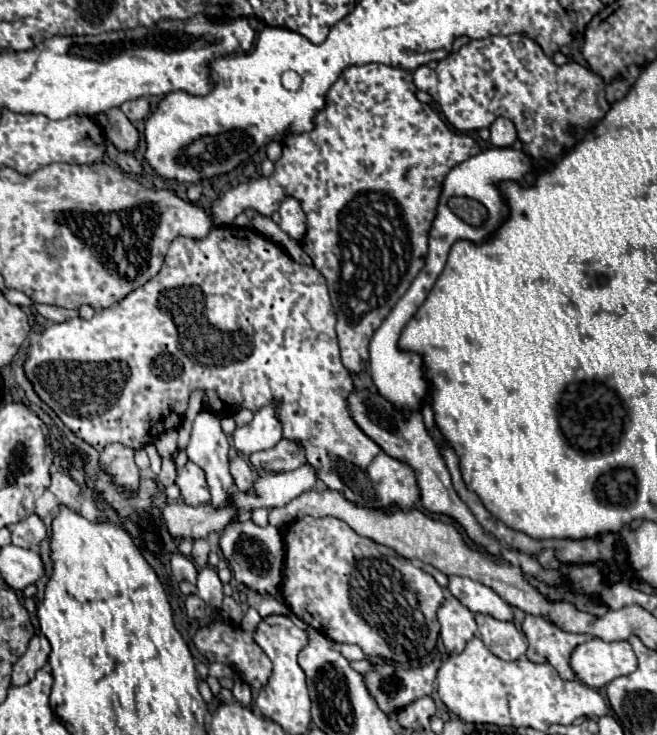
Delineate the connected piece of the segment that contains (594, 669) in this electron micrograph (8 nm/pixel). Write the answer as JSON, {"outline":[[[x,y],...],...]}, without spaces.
{"outline":[[[592,638],[572,652],[570,666],[586,686],[602,688],[618,676],[632,674],[638,662],[628,642],[604,642]]]}

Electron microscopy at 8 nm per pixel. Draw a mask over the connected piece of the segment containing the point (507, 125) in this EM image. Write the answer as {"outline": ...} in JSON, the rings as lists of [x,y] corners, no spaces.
{"outline":[[[498,118],[492,126],[490,126],[490,142],[498,148],[508,148],[518,140],[516,128],[508,118]]]}

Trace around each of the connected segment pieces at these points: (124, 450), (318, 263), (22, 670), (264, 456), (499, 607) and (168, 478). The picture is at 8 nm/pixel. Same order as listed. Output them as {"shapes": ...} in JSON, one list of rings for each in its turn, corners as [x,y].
{"shapes":[[[[110,444],[102,450],[100,462],[110,474],[114,474],[114,478],[120,486],[126,486],[132,490],[138,486],[140,472],[138,472],[138,466],[134,464],[132,448],[122,446],[122,444]]],[[[364,64],[346,68],[326,94],[326,106],[314,116],[314,128],[304,134],[286,134],[282,156],[272,176],[236,186],[212,206],[214,222],[232,224],[246,208],[268,214],[268,198],[294,196],[300,200],[308,230],[302,238],[304,252],[328,282],[332,306],[338,316],[336,332],[342,362],[348,372],[362,372],[368,360],[368,342],[398,298],[408,290],[428,252],[428,230],[436,216],[438,196],[446,174],[460,162],[476,156],[480,146],[466,134],[450,130],[442,118],[416,98],[412,72],[386,64]]],[[[32,636],[28,650],[24,656],[18,658],[18,662],[12,668],[12,686],[24,686],[34,678],[34,674],[46,664],[50,654],[50,644],[46,636]]],[[[282,438],[272,450],[252,454],[250,462],[266,472],[286,472],[302,466],[306,462],[306,452],[298,442],[288,442],[286,438]]],[[[450,576],[448,590],[474,614],[490,614],[506,622],[514,620],[514,608],[482,582],[474,582],[462,576]]],[[[164,458],[162,460],[162,472],[158,474],[158,482],[162,482],[164,486],[170,486],[170,484],[174,484],[174,480],[176,480],[174,460],[172,458]]]]}

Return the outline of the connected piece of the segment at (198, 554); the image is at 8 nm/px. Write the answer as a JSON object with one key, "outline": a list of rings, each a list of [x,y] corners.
{"outline":[[[194,540],[192,560],[196,562],[196,566],[204,568],[208,564],[208,552],[210,552],[210,544],[206,540]]]}

